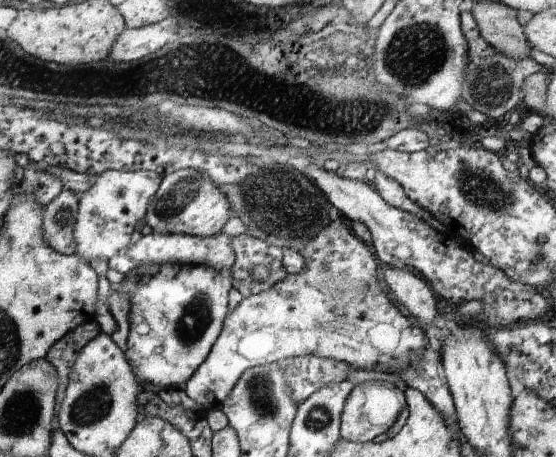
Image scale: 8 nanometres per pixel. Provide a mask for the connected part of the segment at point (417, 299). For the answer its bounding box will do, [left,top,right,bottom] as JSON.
[384,268,437,324]

